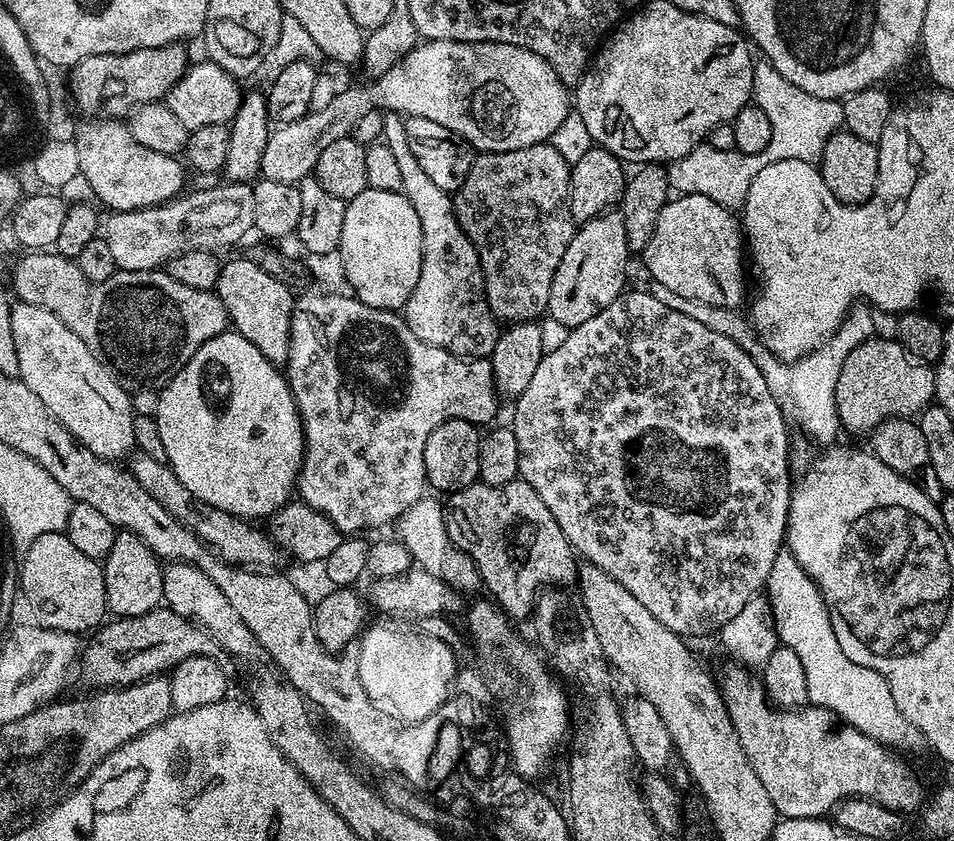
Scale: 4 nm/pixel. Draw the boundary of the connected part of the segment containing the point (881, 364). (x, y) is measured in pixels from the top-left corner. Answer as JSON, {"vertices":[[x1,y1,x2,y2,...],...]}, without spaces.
{"vertices":[[869,338,858,345,842,362,842,374,838,374,836,387,836,409,840,415,843,431,871,433,884,420,896,416,915,417,933,403,936,394,936,374,931,363,922,361,908,351,899,339,876,340]]}

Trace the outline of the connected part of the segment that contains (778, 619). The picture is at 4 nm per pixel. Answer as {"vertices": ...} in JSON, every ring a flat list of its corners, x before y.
{"vertices":[[781,550,778,558,774,558,774,566,768,575,766,585,766,599,772,614,779,643,783,647,794,650,802,661,802,670,806,670,806,686,808,687,808,699,813,705,829,708,845,724,851,724,862,734,887,744,893,749,916,748,922,744,922,737,915,725,905,718,902,710,898,708,898,702,894,702,894,694,890,694,890,686,886,686,886,678,866,666,858,666,858,662,850,662,846,654,842,654,842,646,838,646,838,638,834,638,834,630,830,626,828,607,824,605,824,595,818,590,818,586,798,566,794,554,787,550]]}

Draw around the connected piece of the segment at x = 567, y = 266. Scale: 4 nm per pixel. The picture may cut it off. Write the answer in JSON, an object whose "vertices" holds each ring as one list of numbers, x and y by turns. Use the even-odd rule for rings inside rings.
{"vertices":[[609,210,593,220,583,221,573,231,566,254,562,254,558,270,554,270,547,315,569,330,582,326,582,322,590,322,594,314,610,306,610,302,614,302,625,291,628,256,630,249,626,242,624,215,619,210]]}

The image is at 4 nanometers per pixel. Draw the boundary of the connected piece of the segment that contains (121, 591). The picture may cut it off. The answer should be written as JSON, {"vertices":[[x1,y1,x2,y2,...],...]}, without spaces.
{"vertices":[[117,531,102,567,108,612,113,617,141,616,161,607,164,599,162,560,146,546,142,538,138,538,133,532]]}

